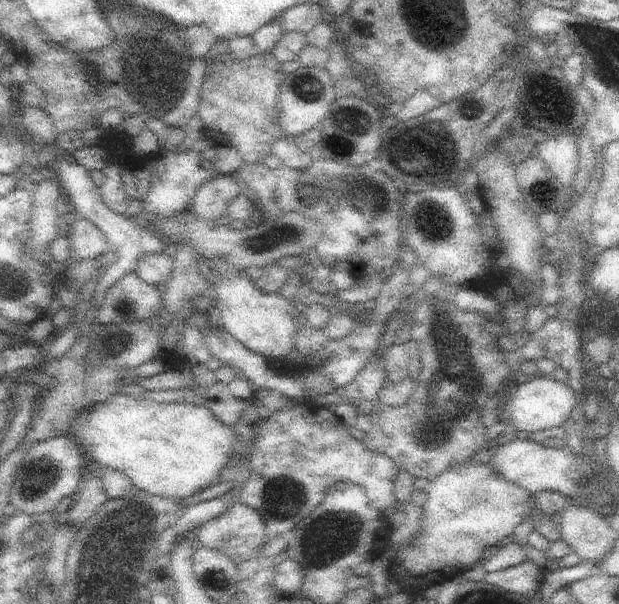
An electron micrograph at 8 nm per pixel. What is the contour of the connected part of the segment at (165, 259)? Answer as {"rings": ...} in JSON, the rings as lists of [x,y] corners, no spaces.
{"rings":[[[143,254],[135,262],[135,274],[141,282],[149,286],[167,284],[167,278],[173,272],[173,258],[169,254]]]}

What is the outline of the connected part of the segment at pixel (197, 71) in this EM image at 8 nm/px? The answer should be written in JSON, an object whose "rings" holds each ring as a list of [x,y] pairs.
{"rings":[[[205,56],[195,58],[195,60],[191,62],[187,86],[185,86],[185,92],[183,92],[181,100],[161,118],[161,120],[165,122],[165,126],[185,128],[185,126],[189,124],[189,120],[199,112],[203,76],[205,76]]]}

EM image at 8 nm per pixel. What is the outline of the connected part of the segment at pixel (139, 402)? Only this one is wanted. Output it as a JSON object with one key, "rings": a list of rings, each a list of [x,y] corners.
{"rings":[[[115,394],[111,400],[97,402],[89,410],[83,410],[75,420],[73,434],[77,436],[73,440],[79,444],[89,464],[119,470],[133,482],[133,488],[137,492],[149,492],[153,496],[169,500],[183,500],[221,482],[223,468],[227,466],[237,442],[237,436],[229,430],[229,426],[217,420],[205,408],[205,404],[203,406],[193,406],[185,402],[159,404],[155,400],[131,398],[125,394]]]}

